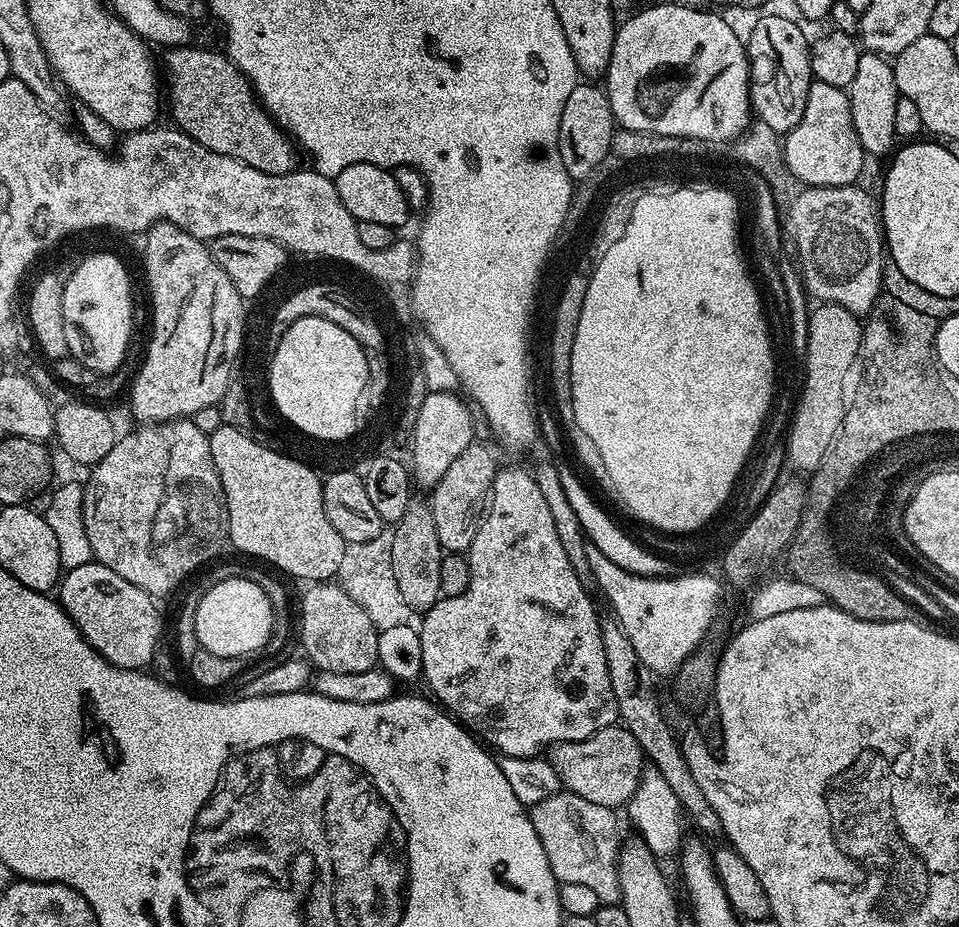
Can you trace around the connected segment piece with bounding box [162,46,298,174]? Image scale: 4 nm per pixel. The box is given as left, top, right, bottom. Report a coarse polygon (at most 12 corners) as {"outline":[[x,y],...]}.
{"outline":[[223,51],[163,53],[171,123],[266,174],[297,145]]}

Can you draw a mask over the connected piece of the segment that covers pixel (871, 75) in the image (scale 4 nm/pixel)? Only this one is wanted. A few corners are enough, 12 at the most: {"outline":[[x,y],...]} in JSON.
{"outline":[[861,51],[846,91],[858,142],[887,157],[894,130],[893,65]]}

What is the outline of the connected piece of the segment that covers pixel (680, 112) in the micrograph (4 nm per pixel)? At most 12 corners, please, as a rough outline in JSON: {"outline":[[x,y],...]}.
{"outline":[[678,2],[617,27],[620,128],[732,142],[750,61],[722,17]]}

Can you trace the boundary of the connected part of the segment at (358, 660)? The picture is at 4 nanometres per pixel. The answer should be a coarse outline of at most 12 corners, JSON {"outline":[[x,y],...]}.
{"outline":[[336,582],[300,600],[300,644],[313,669],[377,667],[380,632]]}

